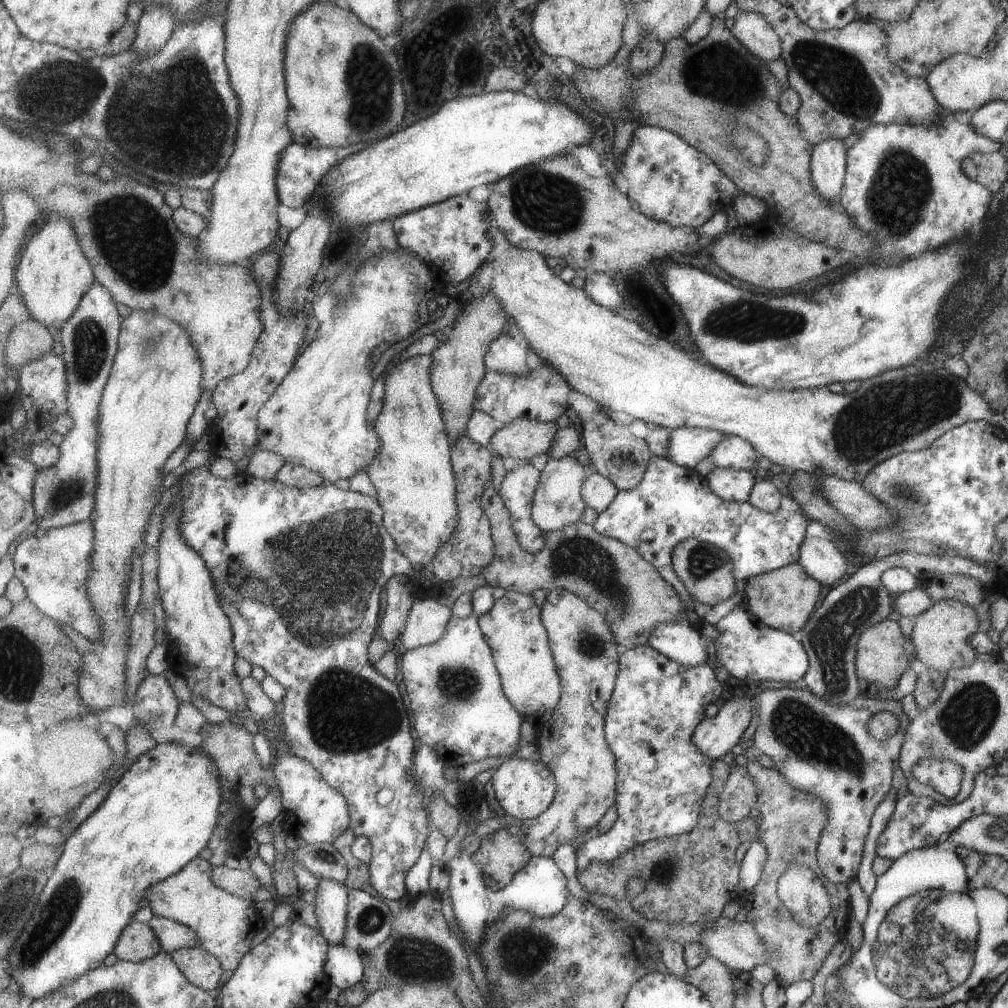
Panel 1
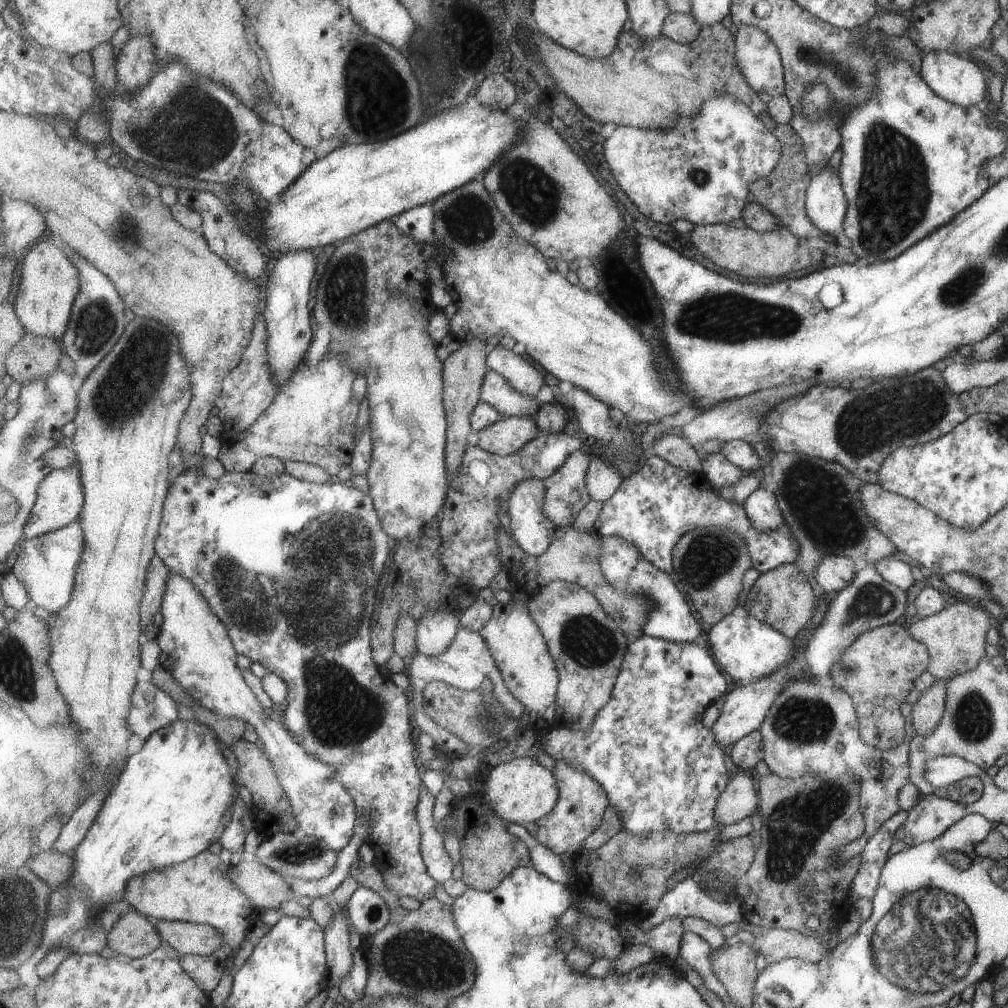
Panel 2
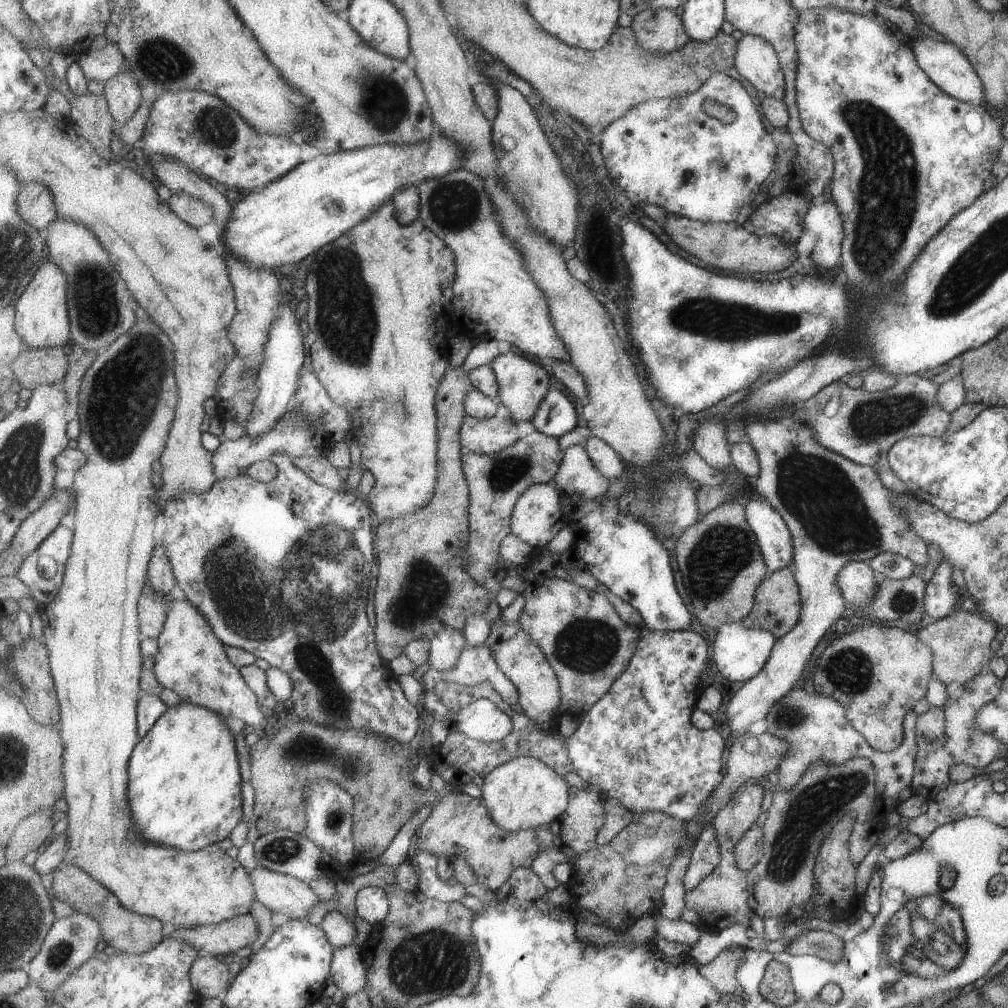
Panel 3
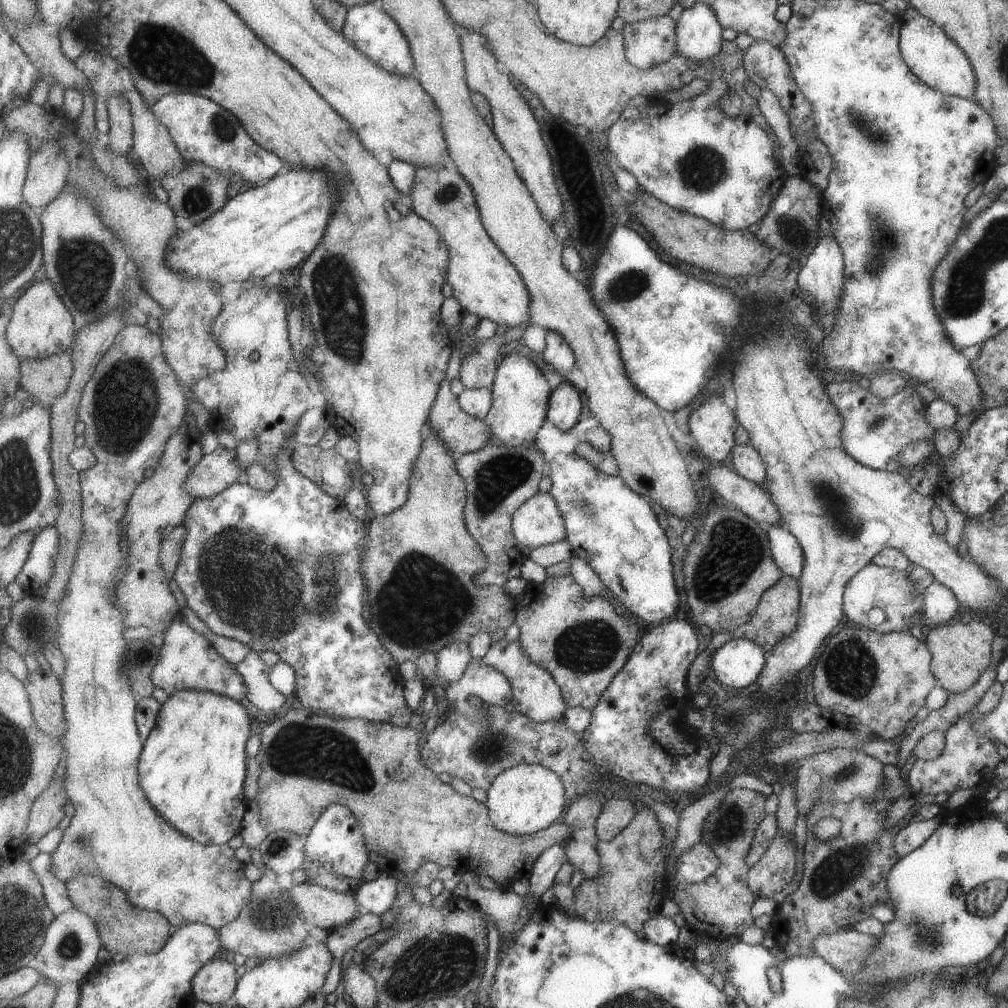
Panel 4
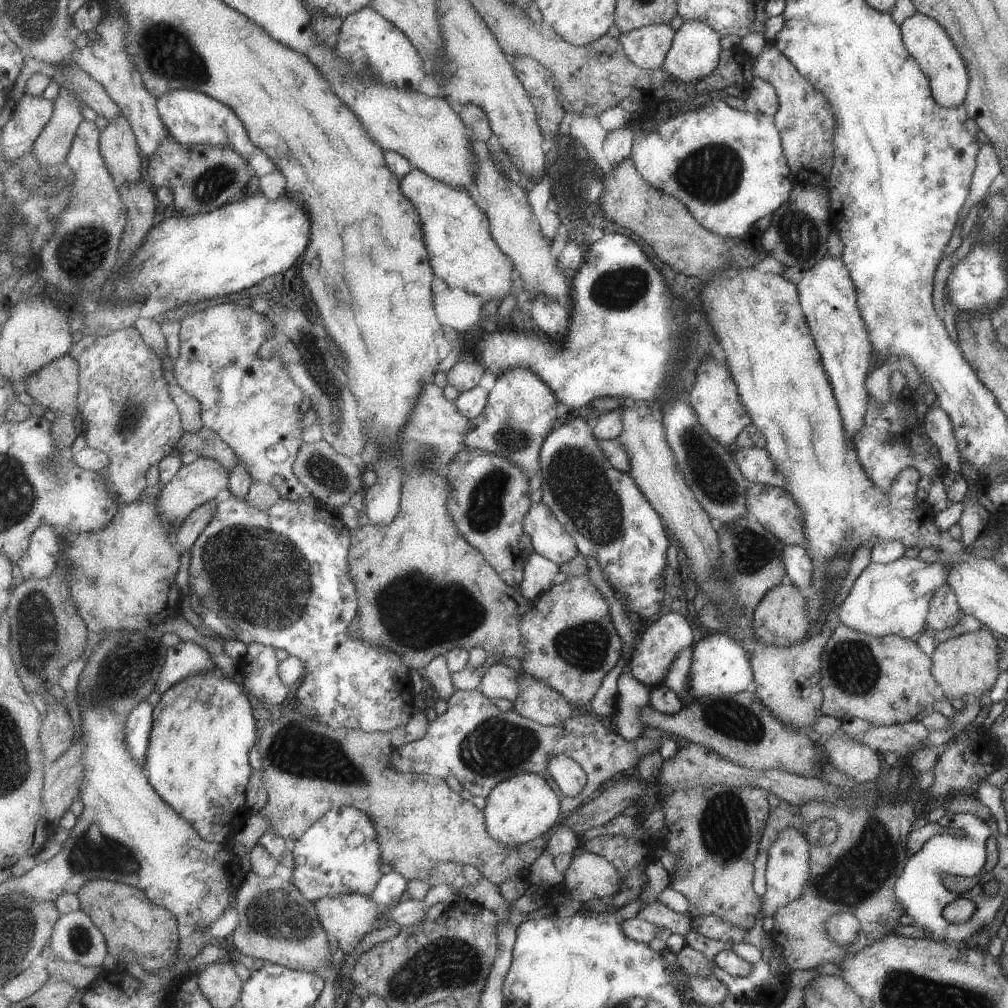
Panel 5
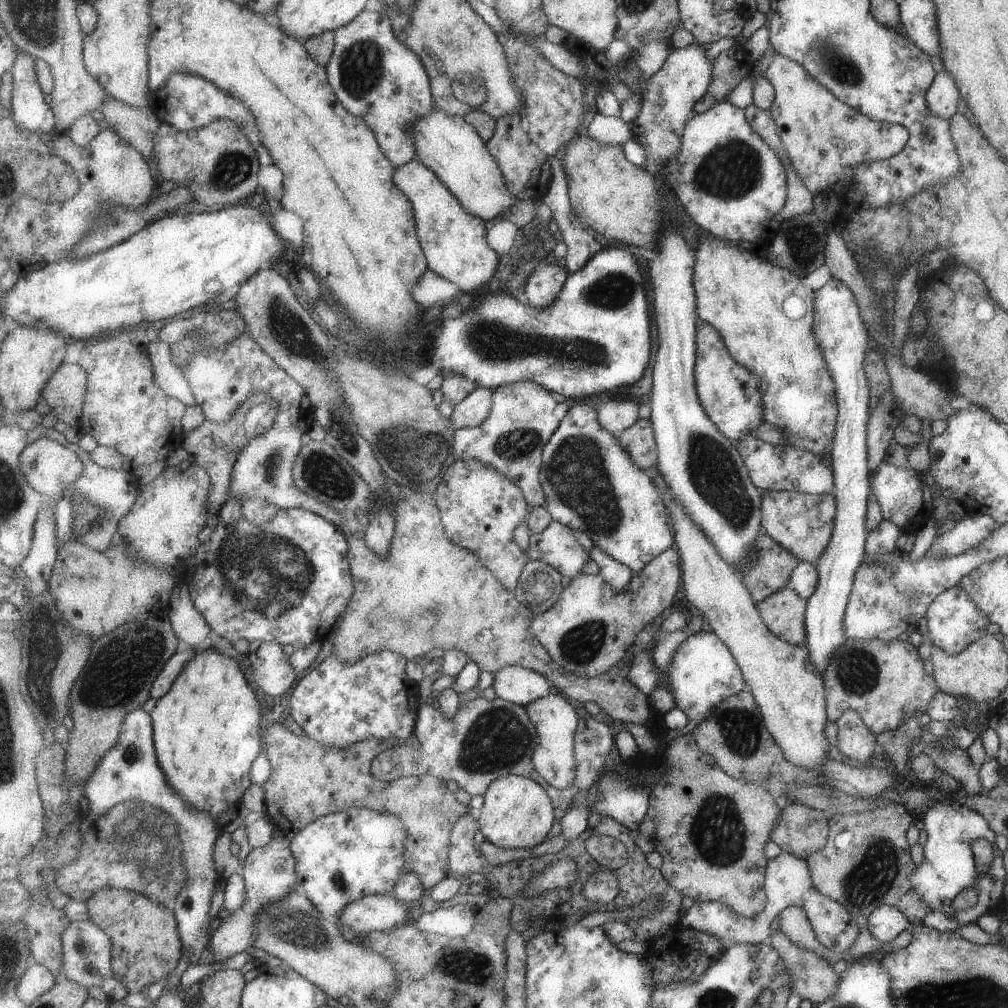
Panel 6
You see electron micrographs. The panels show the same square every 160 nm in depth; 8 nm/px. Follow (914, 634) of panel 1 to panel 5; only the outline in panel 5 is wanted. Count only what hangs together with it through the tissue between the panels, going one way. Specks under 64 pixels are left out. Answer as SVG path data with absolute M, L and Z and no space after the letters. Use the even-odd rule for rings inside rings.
M987 628L975 632L967 632L945 642L935 643L931 653L931 675L937 682L937 693L944 695L949 701L962 696L969 698L988 694L999 674L997 670L997 642L989 634Z

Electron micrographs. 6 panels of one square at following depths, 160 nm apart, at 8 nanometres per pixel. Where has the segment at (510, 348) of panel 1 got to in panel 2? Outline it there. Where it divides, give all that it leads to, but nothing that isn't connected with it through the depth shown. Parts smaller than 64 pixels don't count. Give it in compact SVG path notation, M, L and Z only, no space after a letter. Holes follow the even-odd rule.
M495 343L490 346L488 368L502 374L517 392L533 398L545 386L543 374L531 362L527 362L523 356L515 354L507 346L502 347Z

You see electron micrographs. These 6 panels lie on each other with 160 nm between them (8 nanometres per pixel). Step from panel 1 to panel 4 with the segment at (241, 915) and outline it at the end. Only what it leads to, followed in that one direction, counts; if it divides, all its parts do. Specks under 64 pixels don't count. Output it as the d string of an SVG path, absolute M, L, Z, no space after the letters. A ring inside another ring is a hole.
M125 325L123 330L117 334L115 342L111 345L111 348L104 352L104 357L98 362L95 372L91 377L91 380L85 385L84 393L82 394L80 409L78 410L78 417L86 424L85 445L89 450L92 450L98 458L98 463L89 470L80 473L80 479L82 482L82 517L84 522L84 529L92 531L91 534L82 536L80 547L78 548L78 555L74 564L74 571L70 578L68 586L67 596L60 602L58 606L58 617L60 622L60 630L58 634L58 641L60 642L57 647L61 650L63 657L65 658L65 668L63 672L62 686L64 688L64 703L66 704L66 717L68 720L68 731L65 738L63 738L63 744L67 752L66 762L66 791L69 802L75 806L75 814L71 819L70 825L63 831L63 837L58 847L52 852L51 870L65 883L74 879L79 874L95 875L96 877L104 878L106 881L113 883L115 886L122 888L130 898L130 901L141 908L147 910L157 911L163 913L177 930L181 927L193 923L203 923L211 925L216 929L222 929L226 927L230 922L233 922L241 914L243 907L251 901L253 884L247 880L245 876L245 868L247 863L237 860L235 856L235 849L231 848L228 843L224 845L204 845L191 837L188 837L184 832L181 832L175 825L172 825L168 820L165 820L159 811L151 804L151 801L147 798L146 792L142 787L142 780L140 779L139 761L142 756L143 749L145 747L144 740L140 735L139 727L137 724L136 714L139 699L132 693L132 686L129 681L122 675L121 661L123 660L123 653L126 651L128 642L123 636L125 632L124 614L120 608L116 607L116 600L118 599L118 584L122 579L122 576L129 568L128 561L126 560L126 549L124 544L126 543L126 535L121 530L121 521L131 497L135 494L138 486L146 479L145 472L147 468L151 468L153 464L159 463L166 451L166 444L170 442L170 438L177 434L177 431L182 427L183 421L186 419L188 413L188 398L185 398L185 394L181 393L179 388L180 378L175 372L175 369L170 365L166 359L165 348L161 335L153 334L149 332L145 325Z

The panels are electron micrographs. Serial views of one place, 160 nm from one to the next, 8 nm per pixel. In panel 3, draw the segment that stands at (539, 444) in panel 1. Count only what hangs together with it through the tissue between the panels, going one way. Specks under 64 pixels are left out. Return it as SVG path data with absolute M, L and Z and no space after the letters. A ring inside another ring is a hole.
M467 415L461 429L462 452L464 456L467 453L498 453L519 439L533 434L535 429L532 420L517 423L513 419L497 416L479 420Z

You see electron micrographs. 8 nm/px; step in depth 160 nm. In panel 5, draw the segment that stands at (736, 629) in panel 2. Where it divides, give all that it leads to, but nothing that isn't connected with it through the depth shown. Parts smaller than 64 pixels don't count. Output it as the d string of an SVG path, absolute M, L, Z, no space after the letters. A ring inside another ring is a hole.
M727 632L711 633L700 640L694 647L693 666L691 666L691 698L703 698L709 695L735 695L747 690L747 686L755 680L755 668L751 660L751 652L743 648L739 640L735 640Z

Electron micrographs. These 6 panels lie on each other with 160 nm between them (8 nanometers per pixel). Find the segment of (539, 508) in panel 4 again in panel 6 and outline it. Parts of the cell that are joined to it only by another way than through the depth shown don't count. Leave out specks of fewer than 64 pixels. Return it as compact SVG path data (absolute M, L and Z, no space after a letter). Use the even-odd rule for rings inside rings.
M554 519L542 533L530 536L526 552L529 559L545 562L569 579L583 575L583 568L592 560L578 542L576 532Z

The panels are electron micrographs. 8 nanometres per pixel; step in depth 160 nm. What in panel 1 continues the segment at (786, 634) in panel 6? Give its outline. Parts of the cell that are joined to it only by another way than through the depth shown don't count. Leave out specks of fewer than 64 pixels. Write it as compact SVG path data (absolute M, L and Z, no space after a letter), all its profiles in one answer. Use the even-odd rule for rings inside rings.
M798 562L786 564L747 580L745 587L747 608L762 620L763 625L792 635L805 626L807 619L810 618L809 614L819 598L819 590L821 590L819 583L807 576Z

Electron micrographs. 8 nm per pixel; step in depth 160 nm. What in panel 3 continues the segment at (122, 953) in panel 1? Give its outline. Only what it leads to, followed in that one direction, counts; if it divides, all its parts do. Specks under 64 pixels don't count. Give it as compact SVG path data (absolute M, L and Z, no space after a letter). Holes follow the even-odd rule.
M73 865L60 867L49 880L49 885L53 897L69 903L77 912L88 913L97 919L106 944L121 953L136 955L146 953L161 944L168 935L168 927L162 920L130 911L116 894L82 868Z

